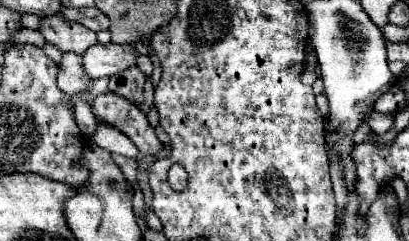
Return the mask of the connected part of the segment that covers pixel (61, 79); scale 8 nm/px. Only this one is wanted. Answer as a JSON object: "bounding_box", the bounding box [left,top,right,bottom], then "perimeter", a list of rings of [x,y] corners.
{"bounding_box":[57,53,89,93],"perimeter":[[[63,53],[59,69],[57,69],[57,85],[63,93],[79,93],[85,91],[89,85],[89,77],[81,67],[81,59],[75,53]]]}

